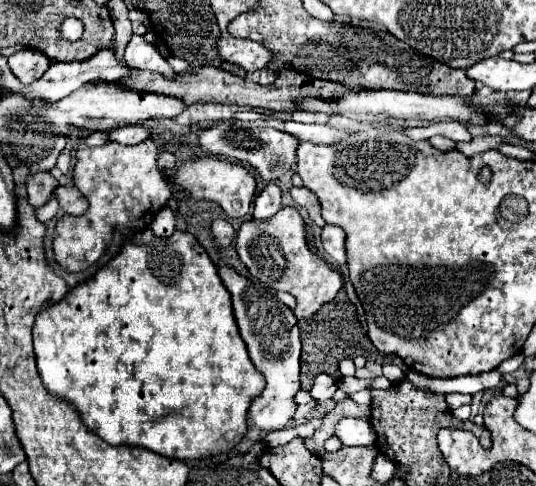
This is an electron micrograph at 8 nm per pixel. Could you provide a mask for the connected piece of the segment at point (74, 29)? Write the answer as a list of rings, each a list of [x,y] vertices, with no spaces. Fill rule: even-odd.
[[[65,19],[61,25],[61,35],[69,41],[77,41],[83,33],[83,23],[79,19]]]

